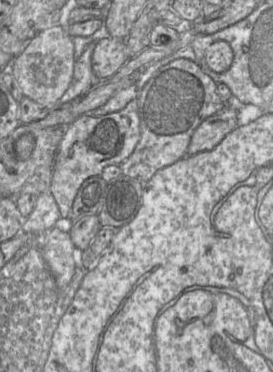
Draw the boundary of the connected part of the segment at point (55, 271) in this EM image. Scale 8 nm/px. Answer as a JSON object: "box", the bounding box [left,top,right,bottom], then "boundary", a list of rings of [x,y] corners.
{"box":[44,227,77,290],"boundary":[[[53,227],[46,232],[44,259],[60,290],[70,283],[77,267],[74,259],[74,249],[69,232]]]}

